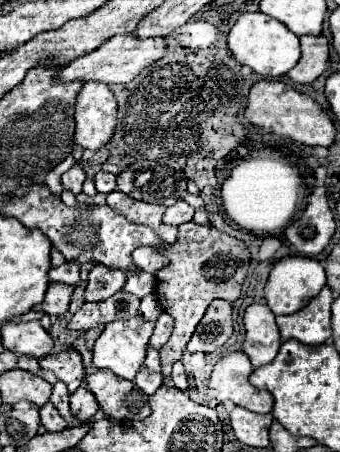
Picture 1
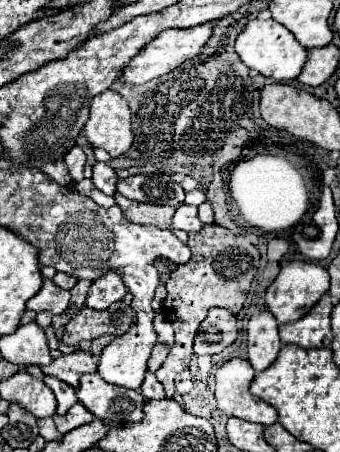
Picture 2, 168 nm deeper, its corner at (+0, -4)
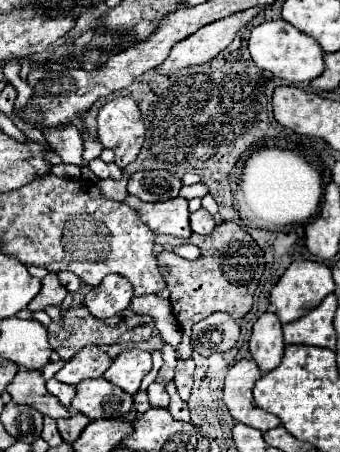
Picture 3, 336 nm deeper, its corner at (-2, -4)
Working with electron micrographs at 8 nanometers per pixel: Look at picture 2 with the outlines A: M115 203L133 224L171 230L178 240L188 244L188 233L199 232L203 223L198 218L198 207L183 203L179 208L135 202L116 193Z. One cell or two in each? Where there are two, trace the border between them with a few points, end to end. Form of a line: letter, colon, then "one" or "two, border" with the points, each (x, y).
A: two, border (175, 209), (169, 223), (173, 228), (188, 232)

